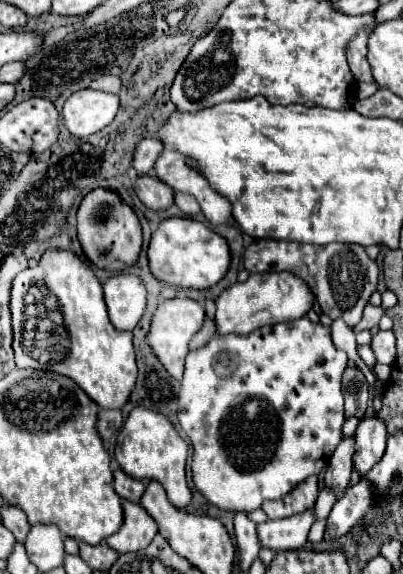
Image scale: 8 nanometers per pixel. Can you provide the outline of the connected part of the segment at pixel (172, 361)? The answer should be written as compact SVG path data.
M176 297L176 299L160 303L152 317L150 335L148 335L150 347L154 347L154 353L158 355L158 359L162 359L162 365L166 367L166 371L170 371L170 375L178 381L184 375L184 359L190 351L190 341L200 331L204 319L206 319L204 307L198 301L188 297Z

